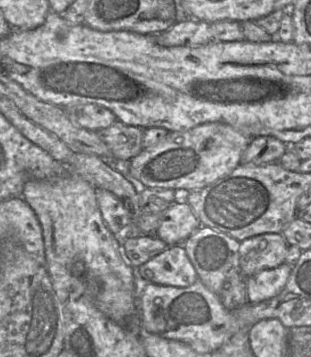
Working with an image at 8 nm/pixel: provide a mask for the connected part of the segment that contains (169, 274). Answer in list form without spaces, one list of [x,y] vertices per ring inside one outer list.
[[[182,244],[168,246],[137,269],[146,282],[175,287],[189,287],[198,276]]]

